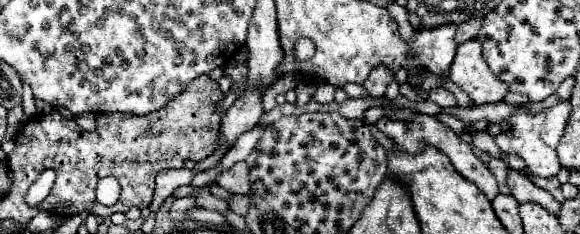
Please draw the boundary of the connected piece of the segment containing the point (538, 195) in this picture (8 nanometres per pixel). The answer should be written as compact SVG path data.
M510 171L508 173L508 187L510 187L510 193L518 199L518 203L534 201L534 203L540 203L552 215L558 215L560 203L548 191L536 187L530 179L526 179L526 175L522 175L518 171Z

